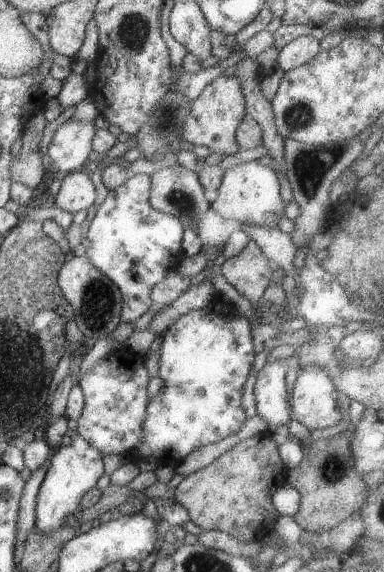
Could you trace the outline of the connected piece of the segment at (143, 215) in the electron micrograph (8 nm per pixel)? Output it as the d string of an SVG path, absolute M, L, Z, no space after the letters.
M131 174L123 185L109 190L101 204L96 207L95 215L87 225L85 235L81 236L81 245L89 263L96 267L107 279L111 279L120 291L121 309L120 323L134 323L151 305L151 288L159 283L165 275L173 272L184 257L180 249L183 225L175 215L159 213L149 205L150 176L147 174Z

